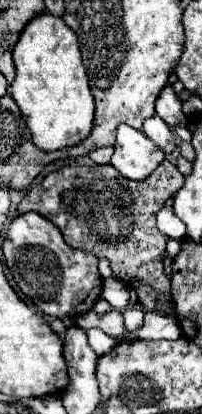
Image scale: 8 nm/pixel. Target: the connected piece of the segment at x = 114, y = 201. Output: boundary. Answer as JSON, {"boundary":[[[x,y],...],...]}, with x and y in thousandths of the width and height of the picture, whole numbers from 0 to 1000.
{"boundary":[[[832,386],[693,440],[614,430],[545,396],[307,406],[129,464],[89,512],[198,512],[297,551],[337,594],[535,623],[564,671],[683,705],[713,749],[792,754],[792,715],[842,715],[842,671],[802,638],[832,570],[772,551],[772,517],[901,444],[911,425]]]}

